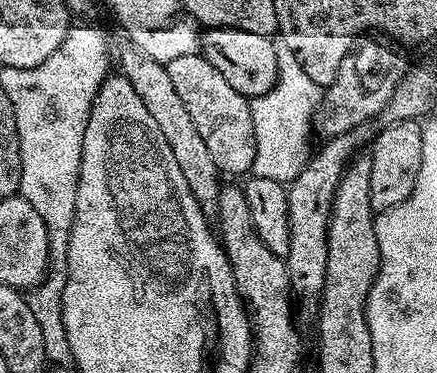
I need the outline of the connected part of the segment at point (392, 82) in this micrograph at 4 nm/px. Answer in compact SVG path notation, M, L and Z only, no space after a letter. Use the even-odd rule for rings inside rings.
M368 40L355 51L349 51L341 61L333 83L325 87L322 101L314 115L314 124L323 137L334 138L346 131L369 123L370 118L385 113L388 100L405 76L408 63L394 50L388 50L382 43Z

